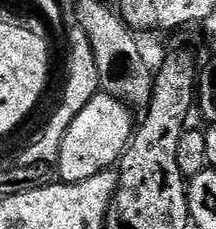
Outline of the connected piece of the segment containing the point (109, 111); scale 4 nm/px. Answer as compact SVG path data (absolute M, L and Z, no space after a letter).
M108 94L95 96L93 100L85 106L85 110L81 110L81 114L77 114L77 118L73 120L68 128L68 132L64 136L64 142L62 142L60 148L58 179L68 184L79 184L83 180L93 178L99 172L114 169L119 161L122 160L123 153L127 151L128 144L131 143L133 135L131 112L132 109L115 96Z

